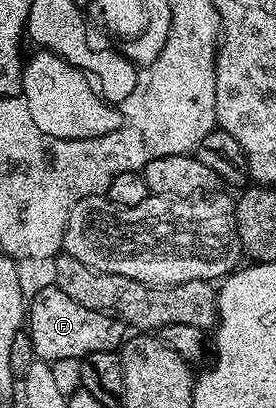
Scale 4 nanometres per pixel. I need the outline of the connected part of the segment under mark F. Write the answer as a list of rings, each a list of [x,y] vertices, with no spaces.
[[[48,285],[34,294],[32,291],[27,302],[27,333],[33,353],[40,361],[52,364],[55,360],[83,359],[91,352],[116,351],[124,343],[127,327],[121,319],[83,308],[83,304],[75,304],[57,285]]]

